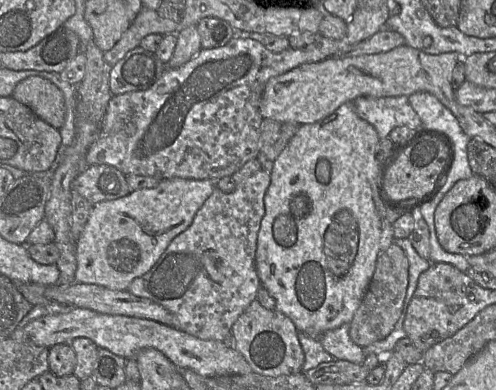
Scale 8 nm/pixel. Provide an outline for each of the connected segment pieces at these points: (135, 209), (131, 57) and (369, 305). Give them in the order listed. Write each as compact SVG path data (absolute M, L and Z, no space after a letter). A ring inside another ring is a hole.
M183 178L160 179L157 186L94 204L76 240L75 283L96 284L127 290L130 283L148 272L169 243L192 223L196 212L215 189L215 181Z
M136 47L111 69L109 88L113 96L149 89L161 77L167 65L155 52Z
M395 243L382 252L362 302L349 323L351 340L361 347L385 339L397 323L408 286L409 261L403 249Z

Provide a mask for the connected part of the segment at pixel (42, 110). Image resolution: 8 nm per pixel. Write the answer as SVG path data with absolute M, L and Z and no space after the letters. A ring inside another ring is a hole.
M28 77L21 80L12 92L12 98L29 107L39 118L56 129L60 129L66 116L63 93L52 82L41 77Z

